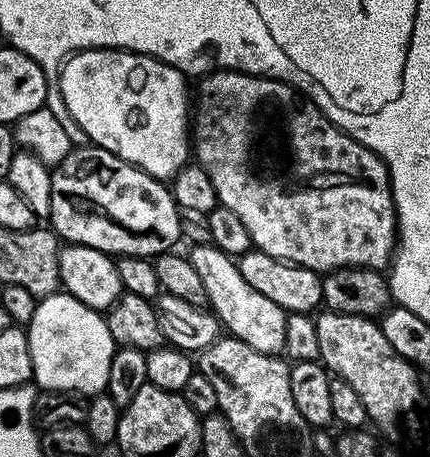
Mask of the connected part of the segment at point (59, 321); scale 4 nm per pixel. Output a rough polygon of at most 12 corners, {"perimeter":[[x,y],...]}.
{"perimeter":[[72,294],[26,323],[41,391],[105,393],[118,349]]}

